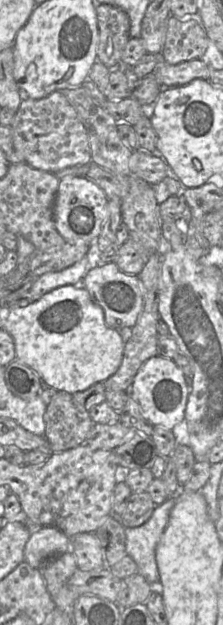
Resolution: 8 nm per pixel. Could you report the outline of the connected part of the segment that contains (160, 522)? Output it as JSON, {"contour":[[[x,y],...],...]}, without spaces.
{"contour":[[[169,498],[158,505],[149,520],[139,527],[125,528],[126,552],[138,566],[138,574],[153,585],[153,592],[162,595],[162,584],[156,561],[156,547],[168,524],[170,513],[176,504]]]}

